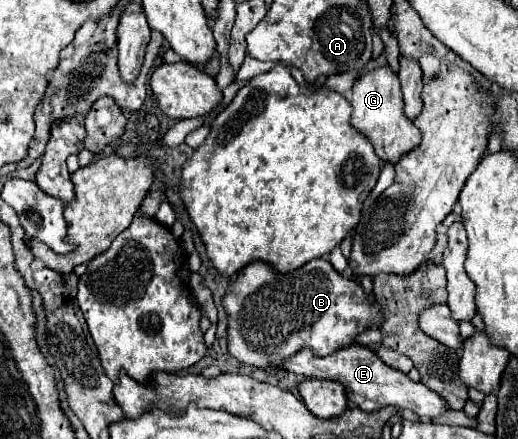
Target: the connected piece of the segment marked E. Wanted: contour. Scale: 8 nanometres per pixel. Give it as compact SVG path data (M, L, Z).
M351 344L345 350L337 350L325 358L315 358L313 352L307 348L297 352L283 368L307 378L325 378L341 382L345 386L349 402L353 402L365 412L375 412L385 406L397 406L415 412L419 420L431 420L449 410L443 398L439 398L439 394L433 394L433 390L429 390L423 382L413 382L405 372L387 366L371 348L361 344Z

